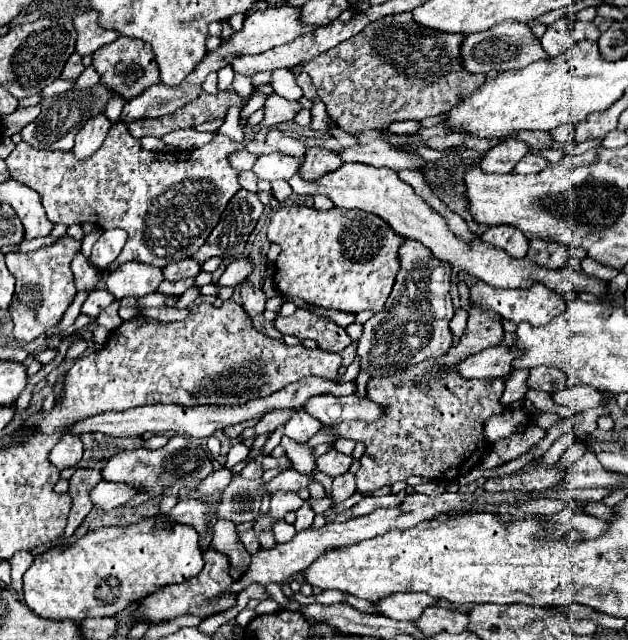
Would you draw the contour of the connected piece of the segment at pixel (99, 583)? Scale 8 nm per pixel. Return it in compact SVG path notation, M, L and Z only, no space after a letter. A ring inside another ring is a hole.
M160 515L140 519L138 523L128 527L102 527L88 531L84 537L74 541L72 547L66 547L60 553L55 553L55 548L51 548L34 557L32 565L24 573L24 601L36 615L48 619L82 621L86 617L112 617L128 603L140 601L162 585L182 583L198 575L204 567L198 539L200 537L194 527L170 521L166 523L166 519Z

